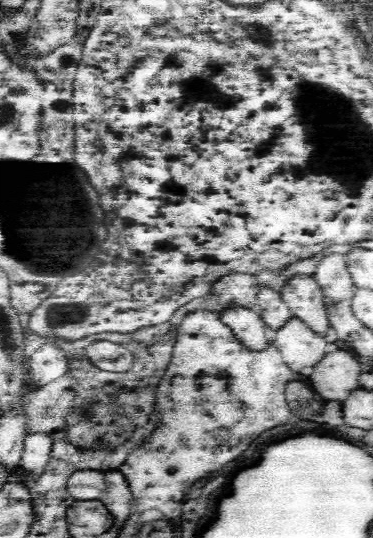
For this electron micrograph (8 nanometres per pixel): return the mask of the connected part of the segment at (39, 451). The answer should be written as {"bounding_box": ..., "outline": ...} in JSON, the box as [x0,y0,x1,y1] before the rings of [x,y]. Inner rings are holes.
{"bounding_box":[21,429,53,479],"outline":[[[39,429],[37,433],[31,433],[25,437],[25,449],[23,449],[23,459],[21,459],[21,471],[25,475],[33,473],[33,477],[37,479],[45,465],[51,463],[51,451],[53,451],[53,439],[51,433],[45,433],[43,429]]]}

